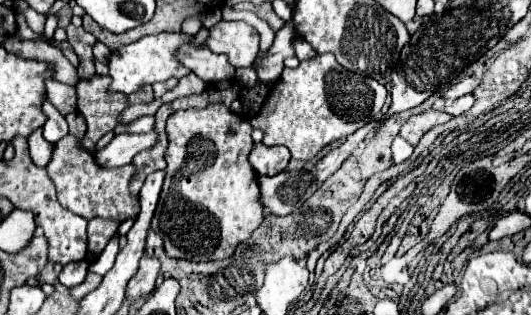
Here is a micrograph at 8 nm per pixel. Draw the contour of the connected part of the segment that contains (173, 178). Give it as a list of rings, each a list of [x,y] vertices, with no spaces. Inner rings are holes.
[[[207,105],[205,109],[185,109],[173,113],[167,119],[167,135],[169,141],[165,153],[165,181],[151,229],[161,235],[169,257],[187,261],[217,261],[231,257],[235,247],[241,241],[247,241],[265,217],[259,203],[257,175],[247,159],[253,149],[249,123],[225,105]],[[199,155],[201,163],[184,163],[185,157]]]

